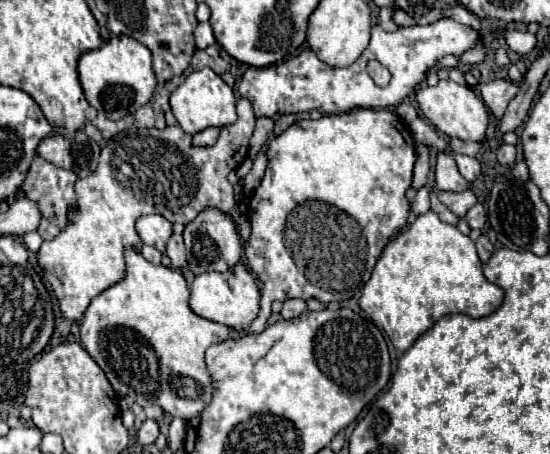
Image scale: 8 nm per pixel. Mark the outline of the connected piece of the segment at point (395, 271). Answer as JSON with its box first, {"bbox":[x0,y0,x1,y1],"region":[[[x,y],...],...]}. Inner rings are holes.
{"bbox":[358,211,504,351],"region":[[[428,211],[416,217],[410,231],[392,239],[386,245],[380,259],[376,261],[370,281],[362,289],[362,297],[358,303],[360,303],[360,309],[366,315],[370,315],[370,319],[388,333],[392,345],[398,351],[406,351],[442,315],[466,313],[474,319],[480,319],[496,311],[502,305],[502,299],[504,299],[504,291],[498,285],[490,283],[482,273],[482,261],[478,259],[474,241],[468,235],[462,235],[456,225],[448,225],[440,221],[436,213]]]}

